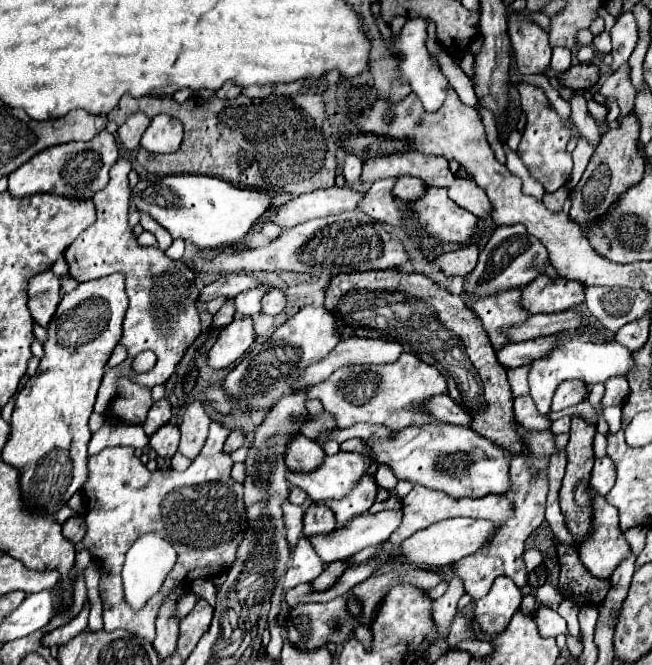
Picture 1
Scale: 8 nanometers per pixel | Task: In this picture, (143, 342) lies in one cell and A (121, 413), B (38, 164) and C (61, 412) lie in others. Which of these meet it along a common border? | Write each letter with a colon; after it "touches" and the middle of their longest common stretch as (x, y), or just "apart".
A: touches (129, 380)
B: touches (108, 179)
C: touches (125, 292)

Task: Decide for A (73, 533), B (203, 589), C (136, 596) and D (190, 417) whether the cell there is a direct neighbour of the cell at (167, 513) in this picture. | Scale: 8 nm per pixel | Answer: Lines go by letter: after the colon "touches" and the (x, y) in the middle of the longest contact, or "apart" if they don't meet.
A: touches (85, 528)
B: touches (196, 578)
C: touches (163, 581)
D: touches (204, 442)

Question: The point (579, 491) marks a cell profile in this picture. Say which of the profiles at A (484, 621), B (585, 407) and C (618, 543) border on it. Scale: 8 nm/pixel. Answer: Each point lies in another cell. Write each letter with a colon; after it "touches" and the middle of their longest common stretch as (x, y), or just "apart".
A: apart
B: touches (583, 420)
C: touches (590, 515)

